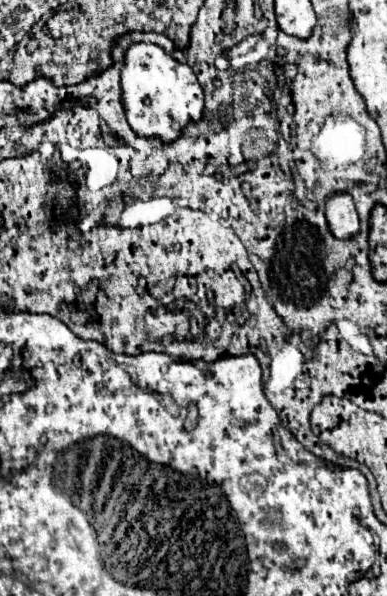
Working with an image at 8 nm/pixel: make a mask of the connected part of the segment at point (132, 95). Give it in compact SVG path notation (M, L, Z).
M132 42L124 52L124 68L120 72L122 106L130 128L138 136L158 136L172 142L182 134L188 120L200 120L204 110L204 94L194 70L174 60L156 44Z

